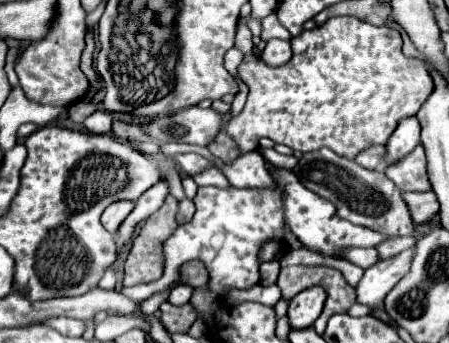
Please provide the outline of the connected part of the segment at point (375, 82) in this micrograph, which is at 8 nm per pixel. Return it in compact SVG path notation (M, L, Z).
M337 16L327 20L323 26L305 30L297 38L291 38L293 58L283 66L267 66L261 56L255 54L252 37L247 23L238 22L235 47L243 53L239 78L249 86L249 96L243 112L223 126L223 130L239 142L243 152L255 150L259 138L267 136L295 152L311 152L327 146L345 158L355 158L369 146L385 146L399 120L415 116L431 94L431 76L427 66L401 52L403 40L397 28L373 26L355 16Z

